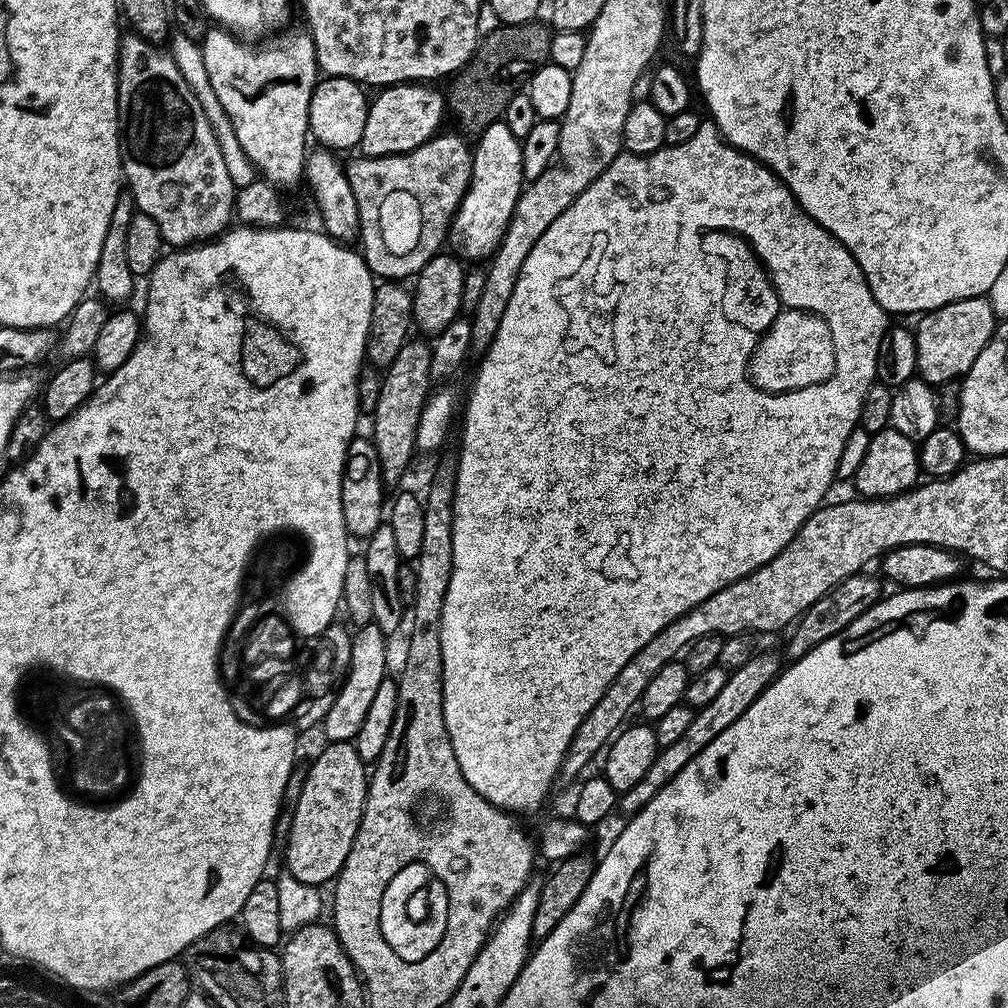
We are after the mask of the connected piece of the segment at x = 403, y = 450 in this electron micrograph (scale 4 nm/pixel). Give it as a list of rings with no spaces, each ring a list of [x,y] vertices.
[[[408,339],[402,350],[398,350],[398,358],[394,358],[394,362],[390,362],[383,369],[377,406],[370,415],[370,439],[378,450],[380,470],[384,475],[385,485],[388,486],[400,481],[404,472],[413,463],[412,455],[417,455],[418,422],[434,388],[434,381],[430,376],[432,344],[427,339],[424,340]]]

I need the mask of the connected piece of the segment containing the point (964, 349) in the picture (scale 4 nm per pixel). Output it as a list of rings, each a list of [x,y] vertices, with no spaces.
[[[987,295],[971,296],[965,300],[955,300],[933,312],[925,312],[914,324],[916,345],[918,346],[918,362],[916,370],[919,379],[927,384],[939,386],[950,382],[959,381],[974,366],[974,358],[982,354],[986,342],[994,334],[998,317],[992,309]]]

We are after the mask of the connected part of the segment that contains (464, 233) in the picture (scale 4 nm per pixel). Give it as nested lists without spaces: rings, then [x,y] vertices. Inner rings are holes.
[[[502,122],[492,124],[479,133],[477,140],[480,141],[474,144],[472,180],[452,215],[452,225],[446,237],[447,247],[452,247],[449,249],[464,262],[484,262],[496,253],[525,183],[520,141],[510,134],[510,126]]]

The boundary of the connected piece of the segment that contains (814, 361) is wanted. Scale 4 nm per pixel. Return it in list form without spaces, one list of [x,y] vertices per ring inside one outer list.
[[[784,308],[757,341],[748,360],[748,376],[763,392],[793,392],[824,382],[833,374],[836,364],[833,332],[824,318],[813,312]]]

